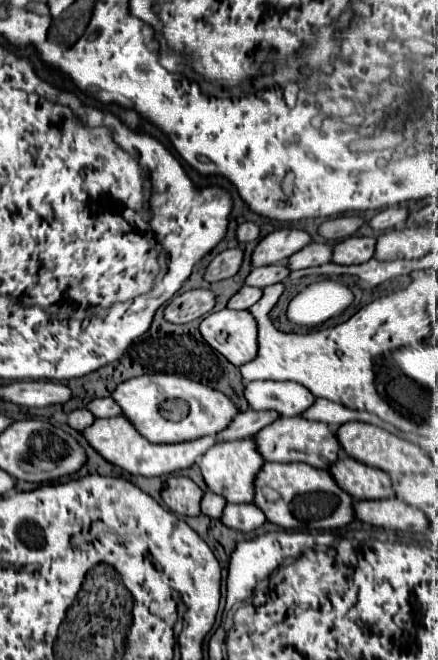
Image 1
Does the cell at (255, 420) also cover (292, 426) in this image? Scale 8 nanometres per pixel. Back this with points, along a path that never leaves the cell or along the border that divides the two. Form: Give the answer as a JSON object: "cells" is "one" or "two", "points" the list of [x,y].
{"cells":"two","points":[[255,436],[267,425],[271,425],[271,423],[281,419],[281,416]]}

